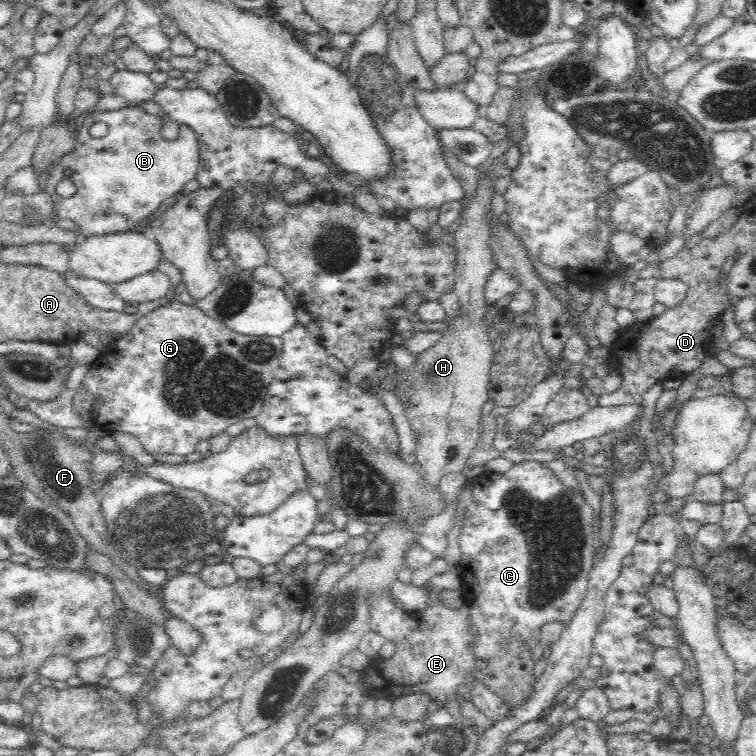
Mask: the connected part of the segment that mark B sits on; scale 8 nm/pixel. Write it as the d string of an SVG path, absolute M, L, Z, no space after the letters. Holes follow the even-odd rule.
M130 105L110 112L106 110L106 112L91 114L78 130L74 150L61 156L59 162L48 171L44 192L53 199L56 218L69 218L74 221L81 231L81 237L134 230L138 223L148 220L149 216L162 206L164 200L180 192L188 181L196 179L200 157L199 139L195 130L179 124L180 131L176 140L165 140L160 133L164 122L168 122L167 117L152 116L142 108ZM98 121L104 122L108 131L105 136L94 138L88 133L88 128ZM64 170L70 170L70 180L77 188L70 198L63 198L56 193L56 185L64 178Z

